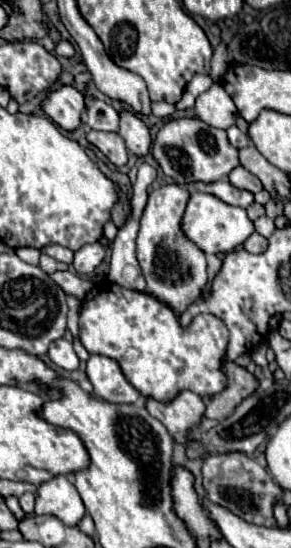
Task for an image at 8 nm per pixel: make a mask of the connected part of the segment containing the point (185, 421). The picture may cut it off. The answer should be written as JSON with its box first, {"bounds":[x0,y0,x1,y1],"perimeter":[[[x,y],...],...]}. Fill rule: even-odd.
{"bounds":[147,392,205,444],"perimeter":[[[181,392],[169,404],[161,404],[157,400],[147,400],[147,410],[153,418],[157,418],[173,436],[175,442],[185,444],[187,432],[205,416],[205,402],[193,392]]]}

